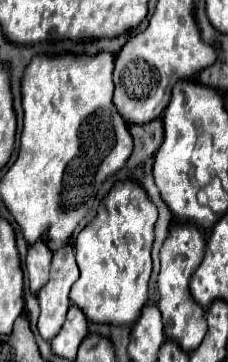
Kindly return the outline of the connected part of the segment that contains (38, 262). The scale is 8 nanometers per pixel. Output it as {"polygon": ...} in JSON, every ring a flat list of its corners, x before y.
{"polygon":[[37,240,35,244,29,246,27,252,27,274,29,274,29,286,31,292,35,294,49,278,49,262,51,262,51,250,45,246,45,242]]}

